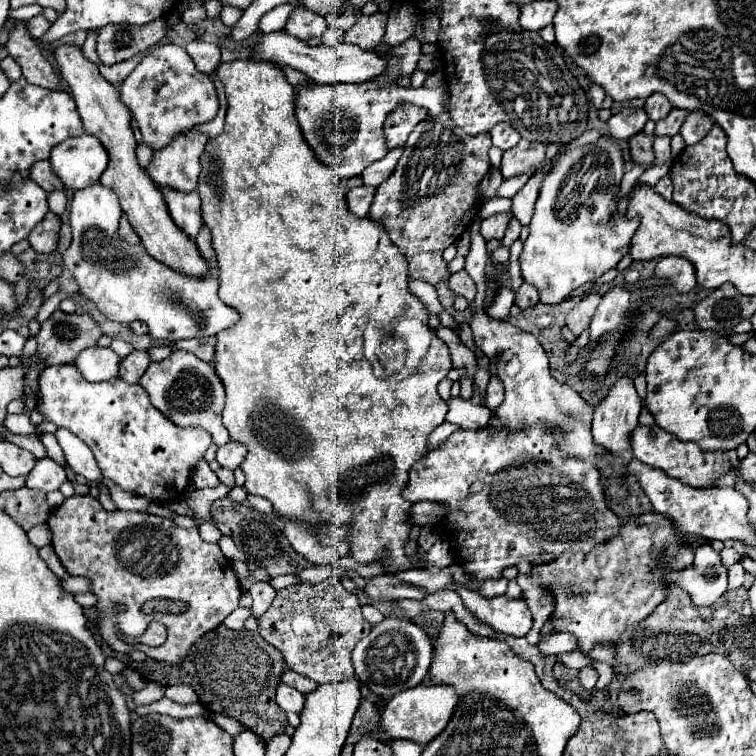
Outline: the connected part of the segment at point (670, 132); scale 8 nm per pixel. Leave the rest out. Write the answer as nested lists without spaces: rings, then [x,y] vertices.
[[[673,108],[673,110],[669,112],[669,116],[657,120],[655,134],[657,134],[657,136],[675,136],[675,134],[679,132],[679,128],[681,128],[681,124],[683,124],[683,120],[685,120],[687,114],[689,114],[687,110]]]

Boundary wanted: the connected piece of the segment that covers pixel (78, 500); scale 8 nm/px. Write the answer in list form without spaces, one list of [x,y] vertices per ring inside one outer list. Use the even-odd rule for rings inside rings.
[[[73,494],[65,498],[65,502],[55,508],[47,524],[53,534],[53,550],[59,556],[61,564],[71,576],[87,576],[93,582],[93,594],[99,598],[97,608],[101,610],[99,618],[99,632],[107,640],[107,644],[117,652],[133,652],[141,650],[149,658],[165,662],[169,666],[179,666],[193,644],[209,630],[219,626],[235,608],[239,608],[241,598],[241,584],[233,572],[233,562],[223,556],[219,544],[209,544],[199,536],[199,530],[185,530],[173,524],[173,520],[159,518],[145,512],[107,512],[97,498],[91,494]],[[151,598],[169,598],[169,600],[183,600],[189,608],[181,614],[143,614],[141,604]],[[151,622],[161,622],[167,628],[167,640],[161,646],[147,646],[141,642],[125,642],[119,634],[127,638],[141,638],[143,632]]]

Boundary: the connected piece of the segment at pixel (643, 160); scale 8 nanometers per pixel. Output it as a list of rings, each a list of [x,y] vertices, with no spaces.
[[[643,132],[635,134],[629,140],[629,150],[631,150],[631,158],[637,166],[651,168],[655,164],[655,152],[653,152],[653,138],[651,136],[645,136]]]

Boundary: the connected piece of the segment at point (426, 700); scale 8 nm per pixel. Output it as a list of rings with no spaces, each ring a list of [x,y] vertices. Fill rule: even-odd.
[[[419,684],[403,694],[397,694],[387,706],[381,710],[379,716],[379,736],[385,740],[411,740],[421,746],[429,744],[437,734],[443,732],[447,726],[453,710],[457,704],[457,694],[449,686],[435,686],[435,684]]]

